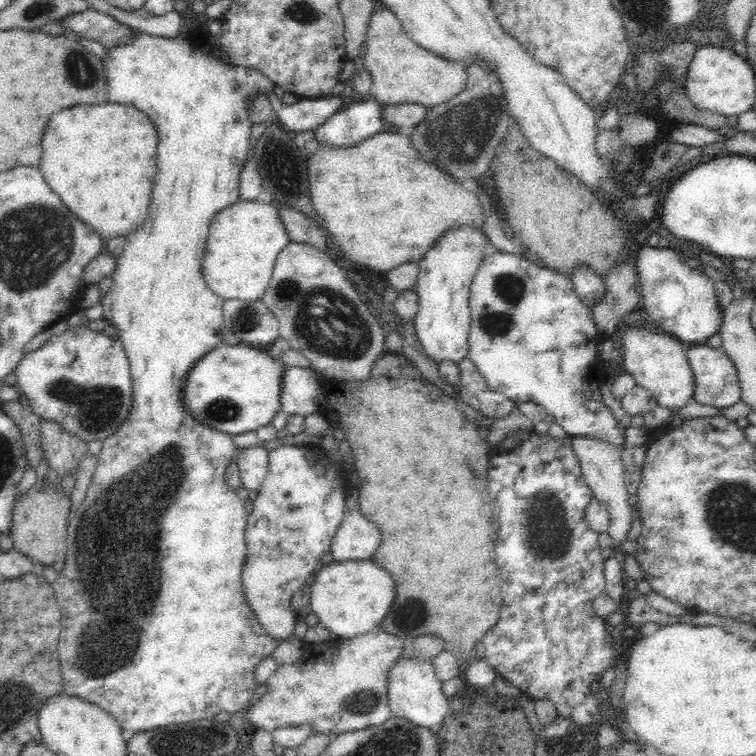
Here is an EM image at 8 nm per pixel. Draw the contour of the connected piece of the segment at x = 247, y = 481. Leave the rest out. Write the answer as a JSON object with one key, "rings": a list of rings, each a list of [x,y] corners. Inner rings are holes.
{"rings":[[[259,445],[244,449],[236,458],[240,469],[241,484],[247,490],[258,490],[268,472],[269,451]]]}

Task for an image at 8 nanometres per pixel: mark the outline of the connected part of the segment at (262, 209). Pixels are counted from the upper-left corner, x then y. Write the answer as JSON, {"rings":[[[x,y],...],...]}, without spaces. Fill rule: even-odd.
{"rings":[[[239,200],[219,210],[210,221],[202,255],[202,279],[222,301],[261,300],[272,278],[276,258],[289,242],[290,238],[273,203]]]}

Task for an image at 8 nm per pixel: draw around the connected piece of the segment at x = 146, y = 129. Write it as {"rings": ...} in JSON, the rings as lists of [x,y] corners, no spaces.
{"rings":[[[96,104],[74,106],[50,116],[42,134],[40,170],[52,192],[105,240],[125,237],[147,218],[154,172],[156,172],[156,130],[140,110],[126,104]]]}

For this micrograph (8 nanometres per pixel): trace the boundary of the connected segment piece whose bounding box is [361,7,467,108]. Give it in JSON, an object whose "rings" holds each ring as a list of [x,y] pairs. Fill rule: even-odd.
{"rings":[[[382,7],[370,13],[362,48],[361,70],[365,70],[372,79],[369,94],[384,105],[412,103],[430,108],[450,100],[463,90],[467,81],[465,64],[442,60],[420,48],[404,33],[395,14]]]}

